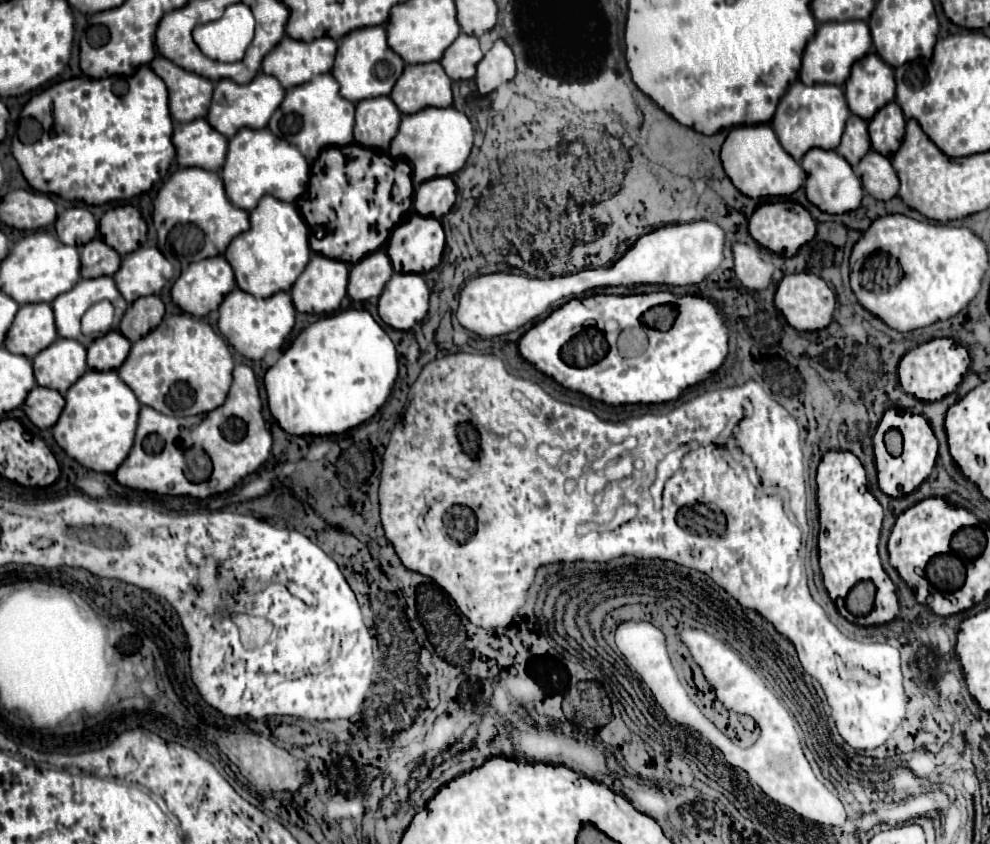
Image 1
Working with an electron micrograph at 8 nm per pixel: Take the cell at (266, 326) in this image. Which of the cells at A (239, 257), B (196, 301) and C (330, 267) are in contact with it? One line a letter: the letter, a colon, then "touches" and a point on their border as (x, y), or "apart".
A: touches (261, 297)
B: touches (225, 296)
C: touches (292, 302)

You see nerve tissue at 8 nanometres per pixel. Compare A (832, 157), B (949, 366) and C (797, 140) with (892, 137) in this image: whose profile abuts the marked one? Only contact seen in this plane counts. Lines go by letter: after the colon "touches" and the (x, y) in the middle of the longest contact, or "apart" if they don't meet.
A: apart
B: apart
C: apart

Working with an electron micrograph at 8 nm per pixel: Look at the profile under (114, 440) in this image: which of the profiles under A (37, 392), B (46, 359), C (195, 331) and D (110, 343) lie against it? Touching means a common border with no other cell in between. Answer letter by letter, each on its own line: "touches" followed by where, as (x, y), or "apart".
A: touches (60, 413)
B: touches (75, 380)
C: touches (129, 387)
D: touches (101, 370)

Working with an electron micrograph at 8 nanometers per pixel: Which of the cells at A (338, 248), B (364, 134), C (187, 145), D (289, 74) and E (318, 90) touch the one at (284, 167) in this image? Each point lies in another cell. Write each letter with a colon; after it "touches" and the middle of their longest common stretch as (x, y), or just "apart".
A: touches (306, 186)
B: apart
C: touches (225, 155)
D: apart
E: touches (290, 143)

